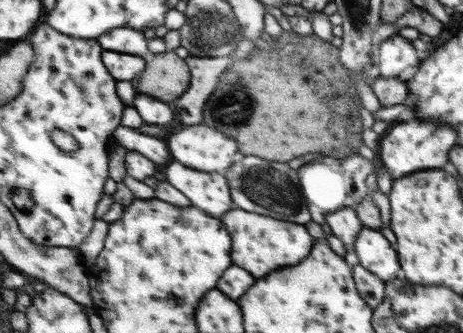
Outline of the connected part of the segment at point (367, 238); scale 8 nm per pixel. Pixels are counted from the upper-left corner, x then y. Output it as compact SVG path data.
M364 226L357 235L355 254L364 268L372 271L385 283L396 279L403 268L398 260L398 251L392 248L390 240L379 230L369 226Z

